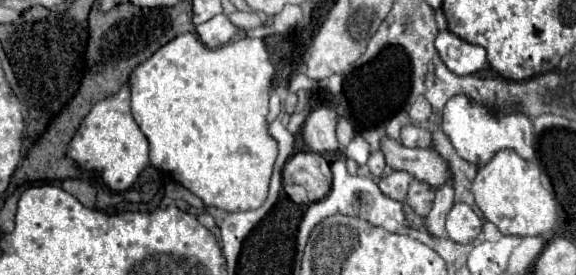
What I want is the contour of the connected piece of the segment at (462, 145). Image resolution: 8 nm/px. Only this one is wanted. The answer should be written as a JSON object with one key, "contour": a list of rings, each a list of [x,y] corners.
{"contour":[[[455,96],[443,108],[443,130],[453,142],[457,154],[477,166],[487,164],[495,152],[499,150],[515,150],[521,158],[533,158],[533,124],[525,114],[507,114],[507,116],[491,116],[487,108],[481,104],[473,104],[465,96]]]}

